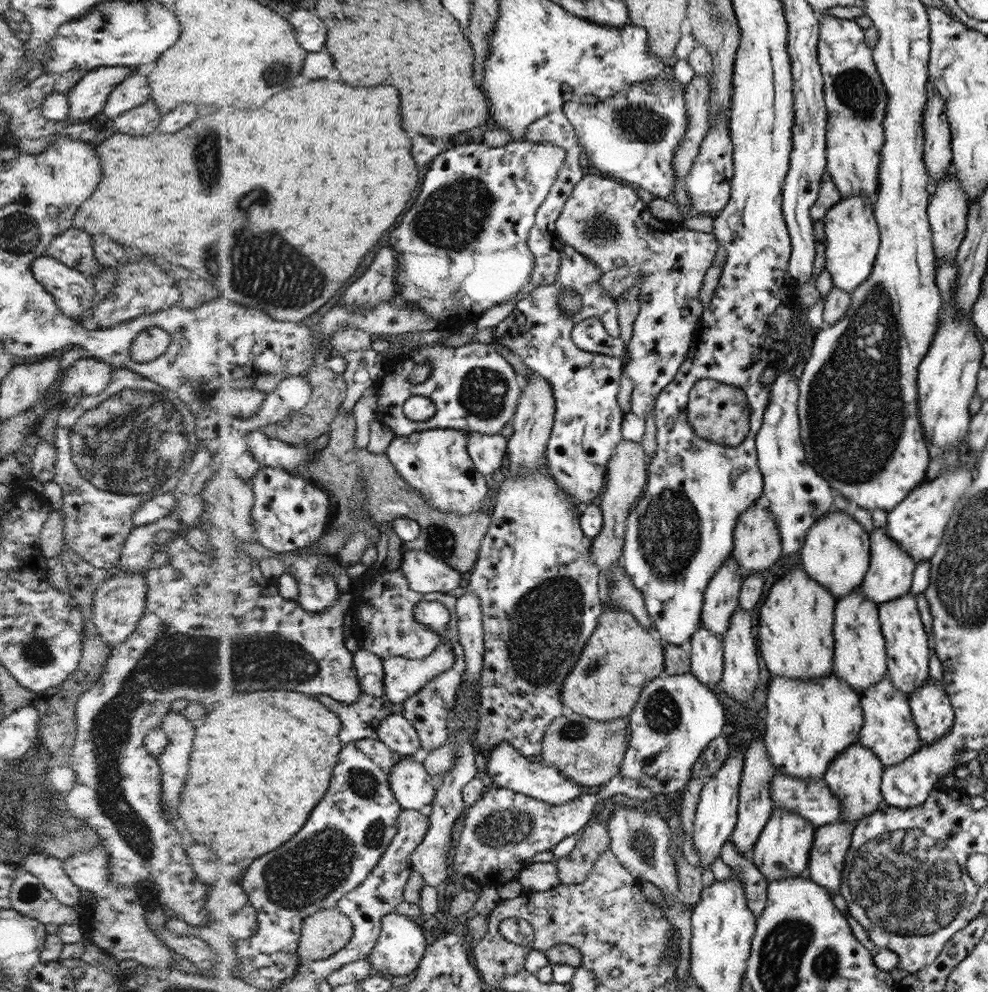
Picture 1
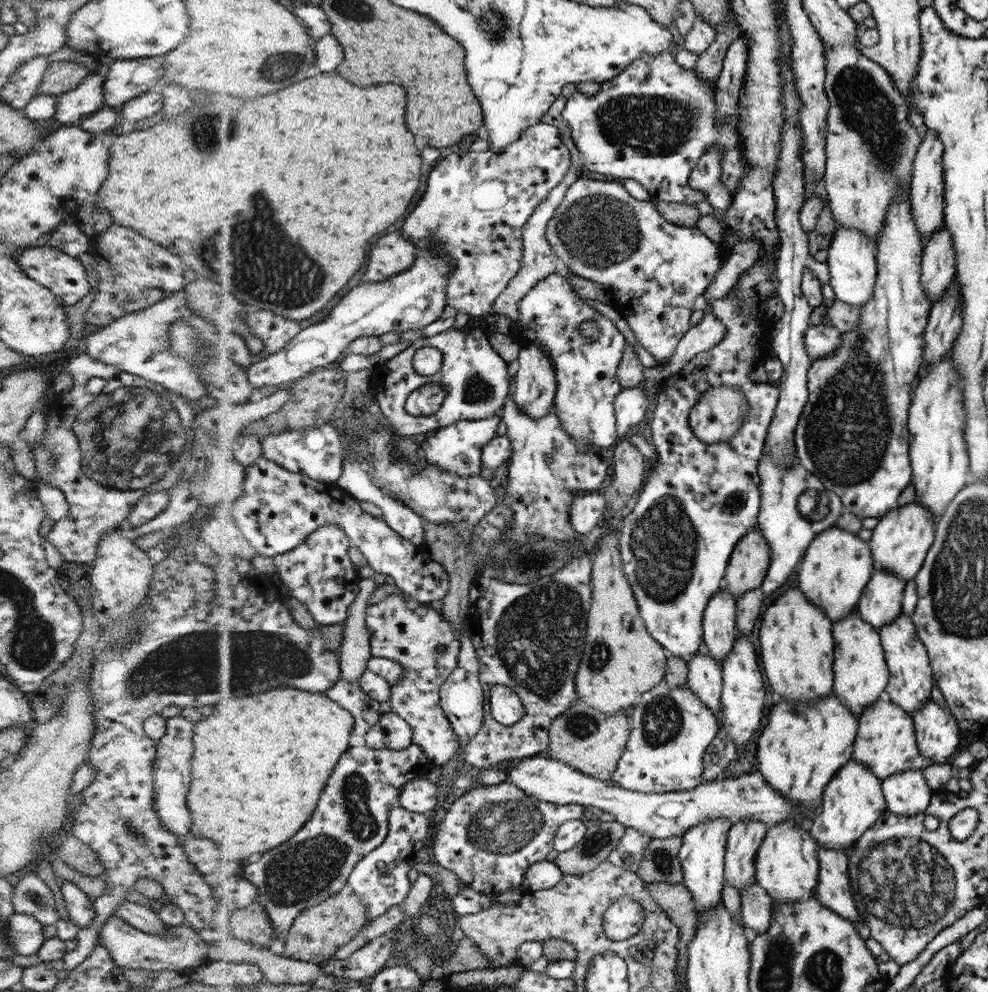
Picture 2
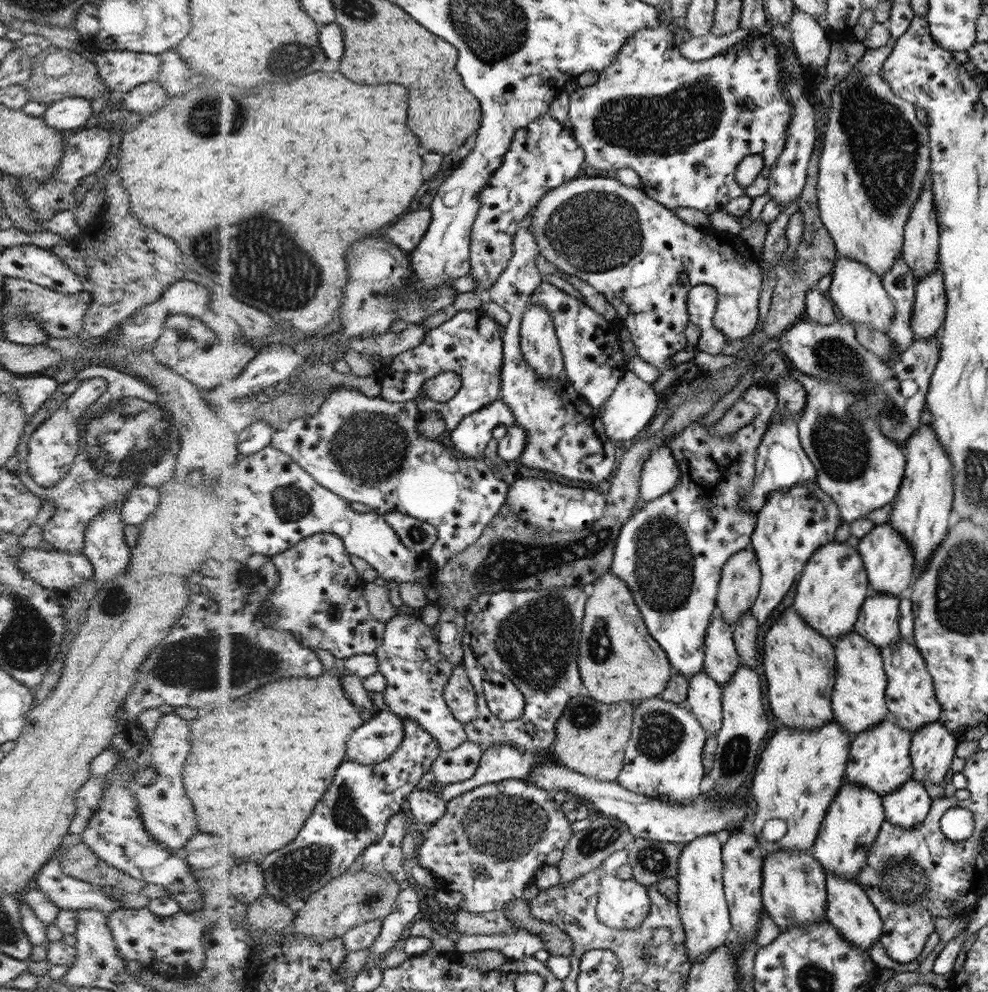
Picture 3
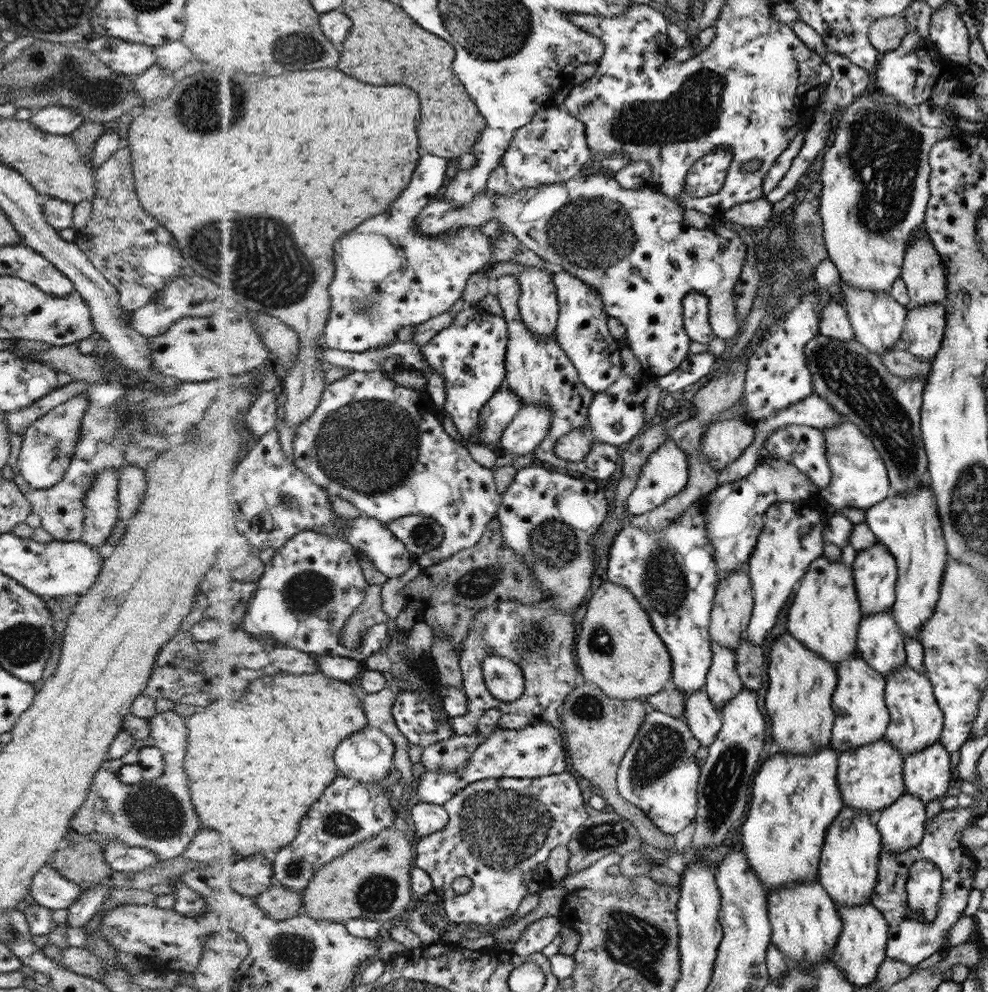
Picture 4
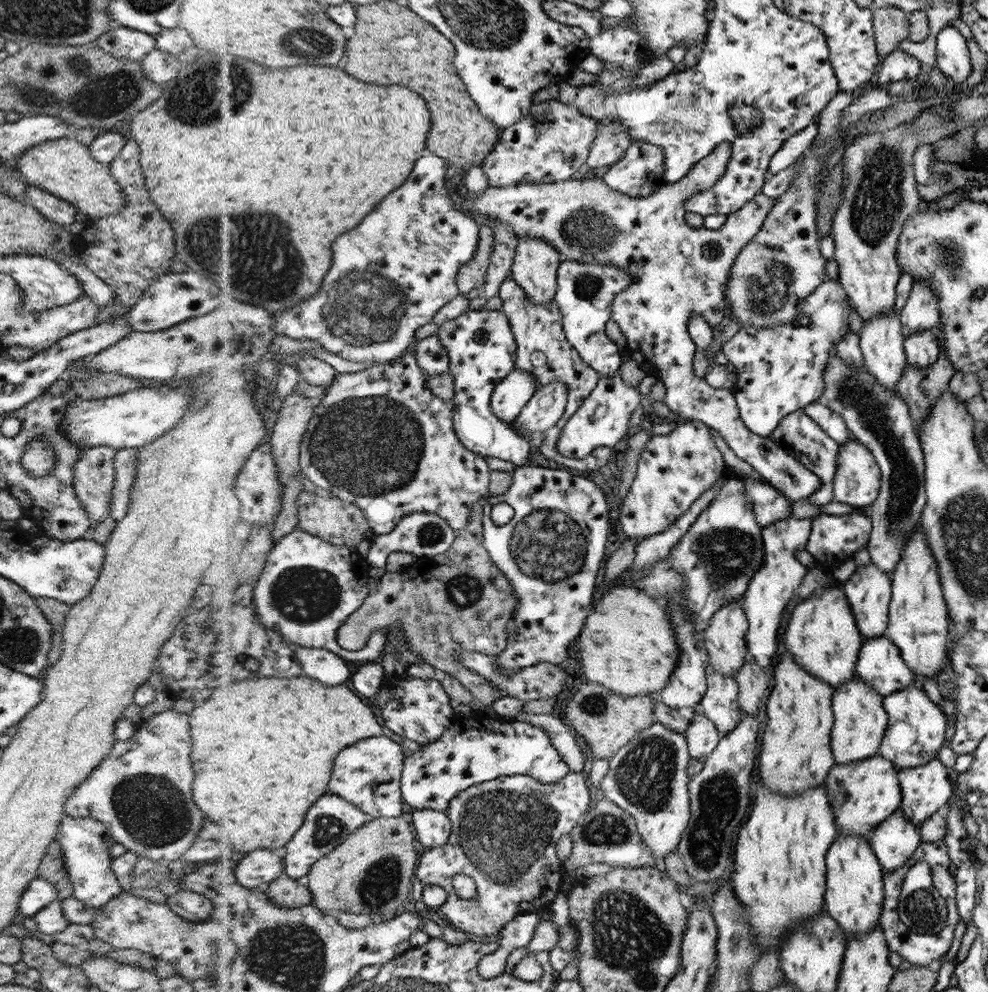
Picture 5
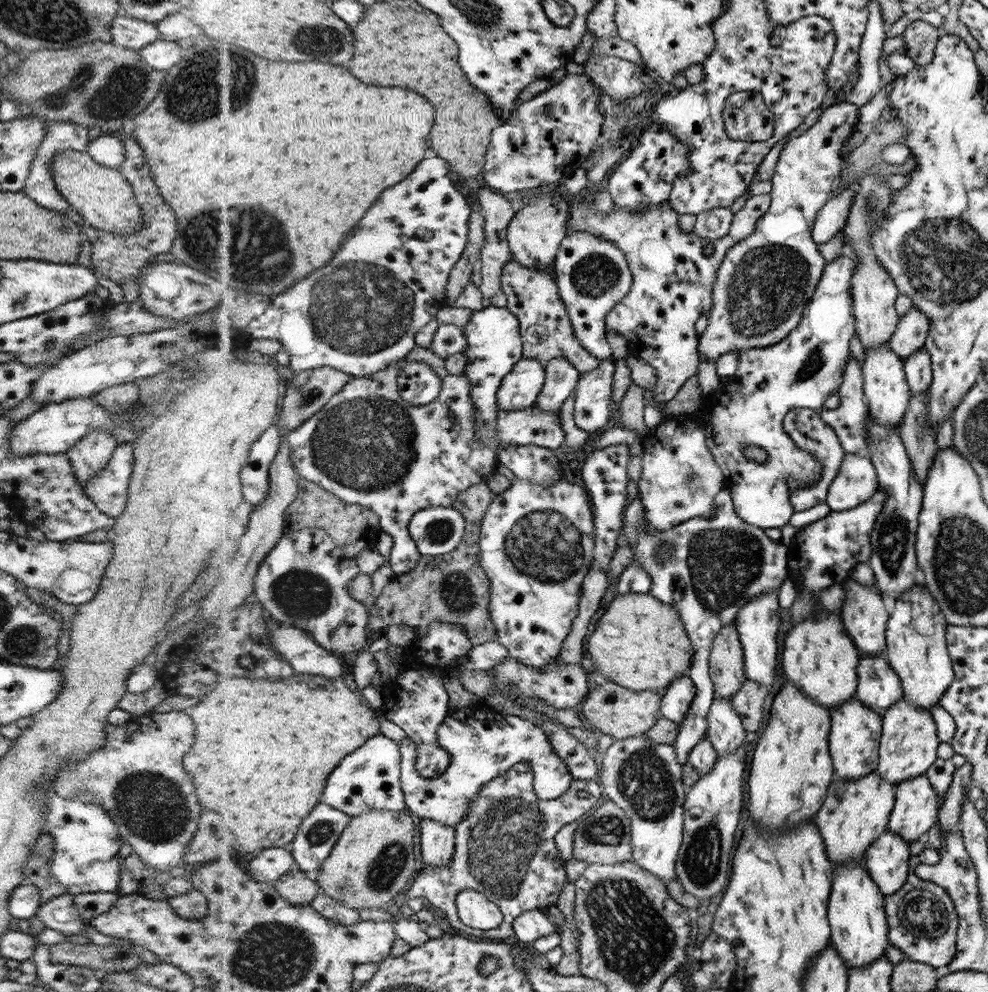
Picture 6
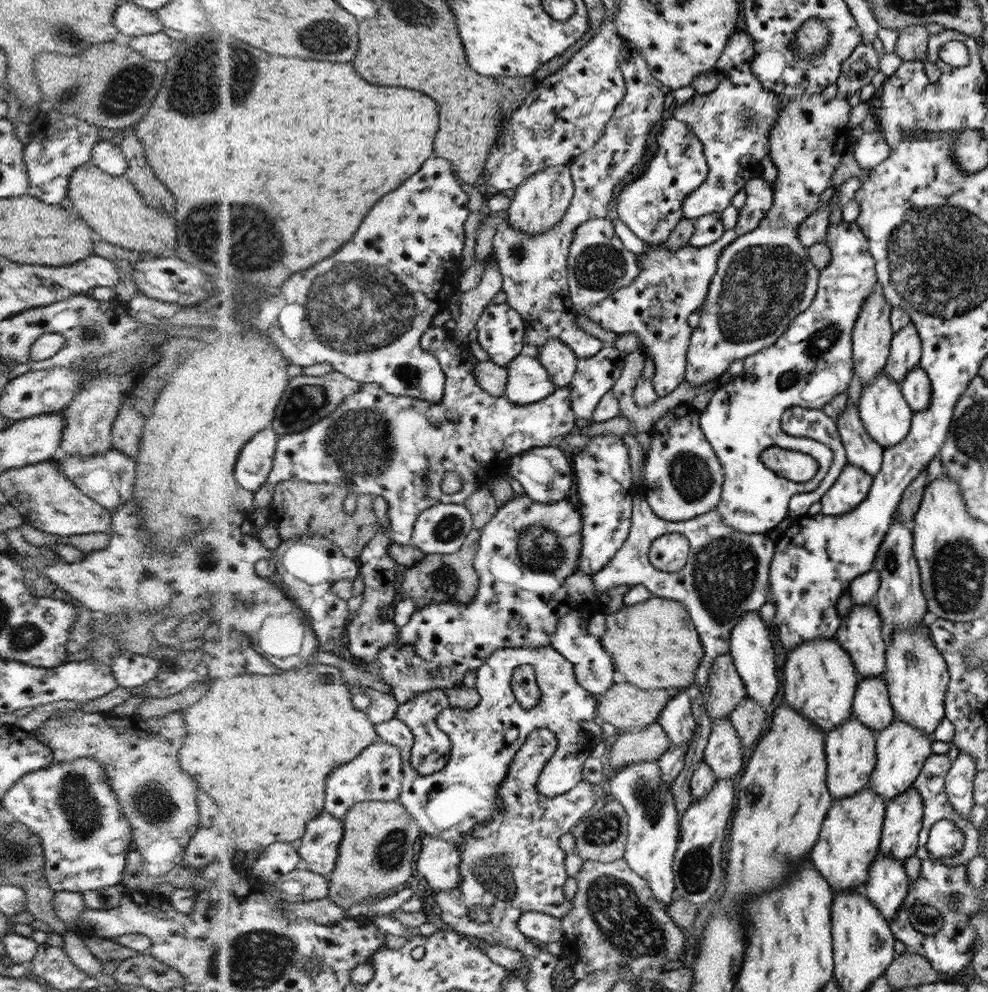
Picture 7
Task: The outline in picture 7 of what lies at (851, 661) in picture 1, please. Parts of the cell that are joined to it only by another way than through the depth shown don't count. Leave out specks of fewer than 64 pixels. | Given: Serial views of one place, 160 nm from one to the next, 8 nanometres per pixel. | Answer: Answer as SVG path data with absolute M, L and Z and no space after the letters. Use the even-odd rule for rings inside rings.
M851 716L847 721L843 727L830 732L827 738L827 787L834 800L847 798L864 790L870 783L871 772L878 762L878 753L875 751L877 734L856 716Z

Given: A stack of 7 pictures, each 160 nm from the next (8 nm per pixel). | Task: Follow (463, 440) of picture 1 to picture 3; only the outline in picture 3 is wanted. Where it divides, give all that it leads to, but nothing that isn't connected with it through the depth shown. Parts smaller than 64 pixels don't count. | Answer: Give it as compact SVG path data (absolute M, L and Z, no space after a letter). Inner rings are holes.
M501 398L467 416L456 430L451 431L451 440L458 451L476 459L483 456L484 449L492 440L492 430L500 424L508 428L515 424L514 413Z

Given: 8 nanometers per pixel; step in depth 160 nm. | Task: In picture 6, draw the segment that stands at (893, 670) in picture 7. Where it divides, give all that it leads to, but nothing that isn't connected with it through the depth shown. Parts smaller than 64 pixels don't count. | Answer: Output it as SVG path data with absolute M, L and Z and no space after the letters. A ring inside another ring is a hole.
M919 579L915 587L902 600L892 603L891 620L888 620L887 651L881 657L890 662L891 668L903 681L903 698L913 705L931 710L947 692L955 678L954 666L947 652L947 627L939 602L928 592Z

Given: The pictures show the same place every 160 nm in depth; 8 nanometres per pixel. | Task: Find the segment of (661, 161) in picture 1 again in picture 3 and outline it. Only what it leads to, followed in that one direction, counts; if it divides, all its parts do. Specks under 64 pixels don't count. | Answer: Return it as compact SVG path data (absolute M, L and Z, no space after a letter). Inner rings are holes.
M662 25L656 28L645 28L643 31L637 32L625 44L619 55L615 58L615 62L610 67L606 67L599 73L599 79L596 83L579 87L569 94L569 110L568 120L570 126L575 133L576 141L582 146L584 153L587 156L589 168L598 174L608 174L620 170L621 168L631 168L636 166L639 178L641 180L642 190L652 200L659 201L660 204L667 205L670 209L678 207L695 208L706 214L714 211L722 210L724 204L728 204L730 200L742 198L743 196L766 195L770 188L771 172L774 164L783 156L783 152L787 148L787 138L789 129L791 128L792 119L795 118L795 106L787 99L787 86L785 86L785 78L789 75L786 67L786 48L779 48L778 41L774 36L762 34L756 40L748 40L737 43L706 61L694 62L688 59L683 59L679 53L679 47L671 42L671 34L666 27ZM752 154L760 154L764 159L764 168L754 183L748 188L742 188L734 178L736 168L746 156Z

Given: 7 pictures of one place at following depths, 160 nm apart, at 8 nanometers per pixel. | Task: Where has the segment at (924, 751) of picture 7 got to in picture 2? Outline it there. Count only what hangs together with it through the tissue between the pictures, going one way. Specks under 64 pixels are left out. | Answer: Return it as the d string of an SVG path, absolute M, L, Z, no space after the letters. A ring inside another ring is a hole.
M902 614L894 624L880 628L880 637L883 640L883 650L887 653L887 662L890 666L890 682L886 697L900 705L900 708L907 713L922 710L930 698L934 678L932 678L931 662L928 662L929 655L926 654L926 646L919 640L919 634L916 633L911 616Z

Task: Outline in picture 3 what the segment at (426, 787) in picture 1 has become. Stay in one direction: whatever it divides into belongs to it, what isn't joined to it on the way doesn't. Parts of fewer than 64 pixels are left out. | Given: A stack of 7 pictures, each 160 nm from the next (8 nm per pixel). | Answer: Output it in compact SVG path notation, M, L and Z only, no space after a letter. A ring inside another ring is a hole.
M428 788L412 792L407 807L415 820L421 822L422 827L431 827L447 813L448 805L446 799Z

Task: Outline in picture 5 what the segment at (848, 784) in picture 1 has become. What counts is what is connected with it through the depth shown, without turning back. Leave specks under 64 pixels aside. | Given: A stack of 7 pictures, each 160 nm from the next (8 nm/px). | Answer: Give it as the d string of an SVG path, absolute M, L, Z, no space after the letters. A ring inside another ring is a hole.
M839 835L825 856L825 910L845 930L847 939L871 934L878 927L885 902L882 865L869 843L868 836Z

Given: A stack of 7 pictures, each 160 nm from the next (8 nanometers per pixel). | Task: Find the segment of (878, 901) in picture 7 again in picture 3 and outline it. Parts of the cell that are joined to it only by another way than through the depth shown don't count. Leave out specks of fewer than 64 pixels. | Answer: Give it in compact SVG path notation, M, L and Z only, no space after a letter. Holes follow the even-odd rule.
M910 778L898 790L883 796L886 820L908 830L915 829L927 818L931 801L924 785Z

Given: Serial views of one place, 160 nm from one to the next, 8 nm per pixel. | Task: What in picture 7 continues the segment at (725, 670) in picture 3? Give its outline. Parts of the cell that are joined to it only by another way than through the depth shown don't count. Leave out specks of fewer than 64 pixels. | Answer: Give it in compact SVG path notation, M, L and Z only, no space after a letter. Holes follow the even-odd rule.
M728 717L712 720L712 732L703 753L703 760L715 772L715 778L730 779L742 768L744 752L736 730Z

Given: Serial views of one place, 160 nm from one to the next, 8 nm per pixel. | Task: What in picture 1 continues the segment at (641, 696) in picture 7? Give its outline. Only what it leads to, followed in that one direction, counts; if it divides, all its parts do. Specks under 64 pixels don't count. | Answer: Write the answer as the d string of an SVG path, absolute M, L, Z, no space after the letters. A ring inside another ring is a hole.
M565 709L563 715L547 729L540 762L554 765L564 776L571 777L580 786L606 785L610 778L618 776L621 771L622 758L628 746L628 724L629 717L600 721Z

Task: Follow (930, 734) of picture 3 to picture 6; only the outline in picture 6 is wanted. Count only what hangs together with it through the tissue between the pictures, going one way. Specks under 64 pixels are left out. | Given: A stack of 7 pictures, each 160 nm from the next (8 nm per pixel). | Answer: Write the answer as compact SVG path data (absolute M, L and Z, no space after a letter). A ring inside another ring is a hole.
M928 775L903 780L895 787L895 806L891 812L888 831L914 843L939 820L939 794Z

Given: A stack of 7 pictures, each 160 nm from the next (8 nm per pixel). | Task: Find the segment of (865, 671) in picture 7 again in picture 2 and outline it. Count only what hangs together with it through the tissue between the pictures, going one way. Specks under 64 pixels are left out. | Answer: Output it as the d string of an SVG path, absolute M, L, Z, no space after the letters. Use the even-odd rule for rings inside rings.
M916 501L897 506L894 511L881 517L872 529L872 539L869 541L877 570L890 571L906 582L914 579L926 562L927 551L935 542L935 525L936 520L929 508Z

